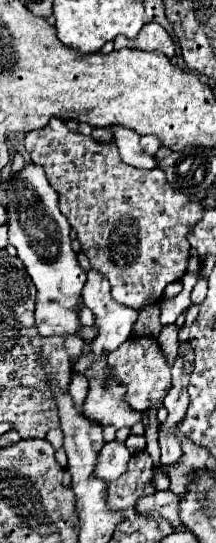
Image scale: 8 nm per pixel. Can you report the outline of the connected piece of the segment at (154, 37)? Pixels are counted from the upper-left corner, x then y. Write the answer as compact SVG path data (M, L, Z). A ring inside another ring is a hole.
M146 23L134 39L116 37L114 49L124 49L124 47L144 49L144 51L160 51L166 57L174 57L174 41L166 33L166 29L160 27L158 23Z

